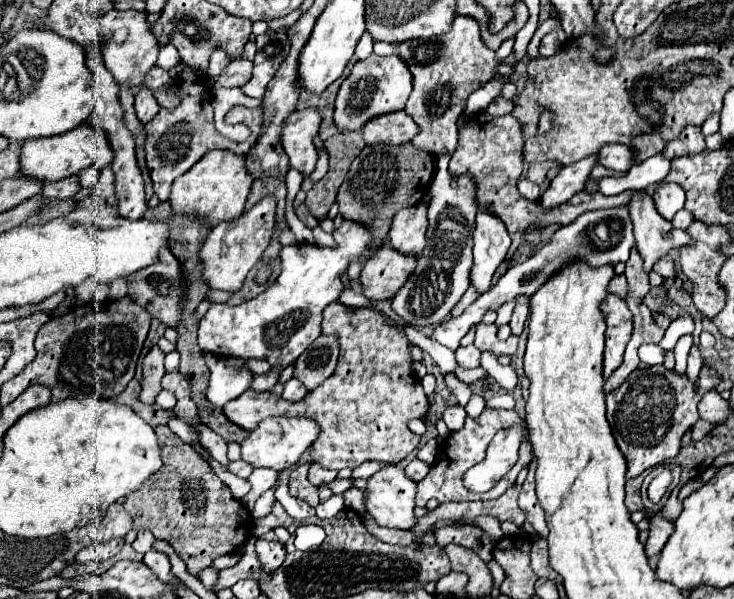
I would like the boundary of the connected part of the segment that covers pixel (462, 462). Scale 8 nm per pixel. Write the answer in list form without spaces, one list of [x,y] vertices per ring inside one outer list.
[[[484,408],[484,412],[478,416],[478,418],[470,418],[466,416],[466,422],[462,426],[462,430],[456,430],[456,432],[450,432],[450,438],[444,442],[444,448],[442,448],[442,454],[440,458],[432,464],[430,472],[426,478],[422,478],[422,482],[418,482],[418,492],[416,492],[416,506],[426,506],[428,500],[436,498],[438,502],[462,502],[462,500],[492,500],[492,498],[498,498],[502,496],[514,482],[516,482],[516,476],[520,472],[520,468],[524,464],[528,464],[532,460],[532,452],[530,452],[530,442],[524,438],[522,444],[520,444],[520,458],[516,462],[516,468],[512,468],[492,490],[484,492],[484,494],[474,494],[470,490],[464,488],[462,484],[462,474],[466,472],[466,468],[474,466],[476,462],[480,462],[484,458],[484,452],[486,452],[486,446],[488,442],[492,440],[492,436],[502,430],[502,428],[510,428],[510,426],[524,426],[524,420],[514,412],[514,410],[496,410],[496,408]]]

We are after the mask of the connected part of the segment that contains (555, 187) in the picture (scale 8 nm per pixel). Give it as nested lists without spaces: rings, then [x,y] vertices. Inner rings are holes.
[[[592,154],[590,158],[582,158],[570,166],[564,166],[560,170],[560,174],[550,182],[550,188],[542,194],[540,204],[544,208],[554,208],[562,202],[566,202],[568,198],[572,198],[576,192],[584,190],[586,180],[590,178],[590,170],[594,168],[594,164],[598,162],[596,154]]]

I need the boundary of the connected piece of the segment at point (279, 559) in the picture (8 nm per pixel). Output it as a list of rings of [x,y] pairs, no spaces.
[[[256,540],[256,554],[262,562],[262,568],[270,572],[270,570],[276,570],[284,562],[286,550],[284,550],[284,544],[280,544],[280,542]]]

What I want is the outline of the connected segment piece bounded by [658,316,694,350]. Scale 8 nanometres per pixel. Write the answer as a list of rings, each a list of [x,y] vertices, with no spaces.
[[[680,316],[680,318],[676,318],[676,320],[670,322],[670,326],[668,326],[664,338],[658,342],[658,346],[664,348],[664,350],[672,350],[674,344],[676,344],[676,340],[680,336],[684,336],[684,334],[692,334],[692,330],[694,330],[692,318],[690,316]]]

